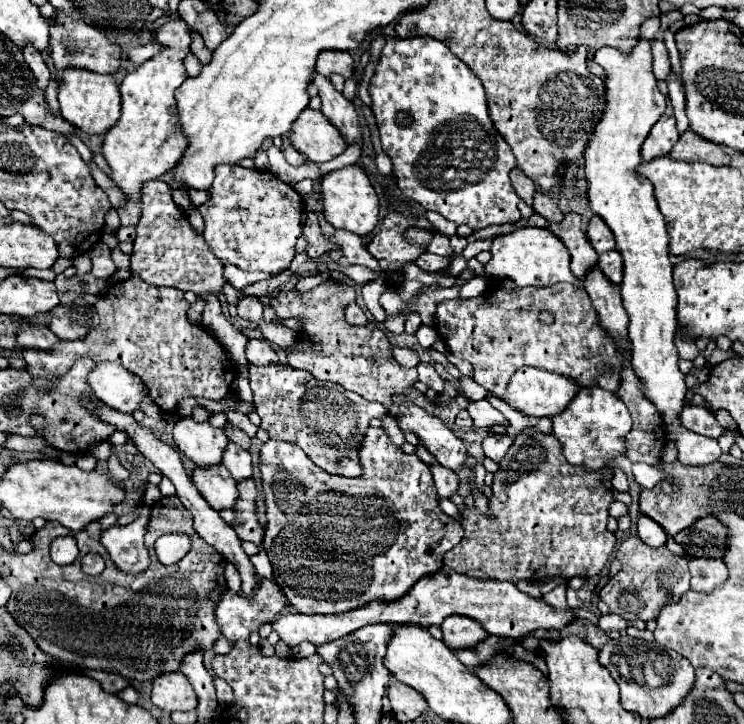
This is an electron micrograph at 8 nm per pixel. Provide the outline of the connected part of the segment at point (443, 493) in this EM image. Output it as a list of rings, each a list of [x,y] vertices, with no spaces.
[[[420,444],[416,446],[416,456],[418,456],[424,464],[430,466],[432,478],[434,478],[434,486],[436,486],[436,490],[438,490],[438,496],[440,496],[440,498],[450,498],[450,496],[458,490],[458,476],[456,476],[456,472],[450,472],[448,468],[442,468],[442,466],[434,460],[434,456],[430,456],[430,452],[426,452],[424,446],[420,446]]]

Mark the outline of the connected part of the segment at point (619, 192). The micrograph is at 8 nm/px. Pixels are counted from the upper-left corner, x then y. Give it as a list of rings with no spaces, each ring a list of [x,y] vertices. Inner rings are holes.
[[[640,38],[628,54],[616,48],[602,48],[594,54],[594,60],[606,72],[606,108],[584,150],[588,182],[586,198],[594,214],[600,216],[612,230],[616,250],[622,254],[624,278],[620,292],[622,304],[630,318],[630,366],[642,384],[644,396],[660,412],[662,424],[678,448],[678,462],[684,466],[710,464],[722,454],[718,442],[682,428],[678,420],[686,404],[686,376],[678,368],[678,350],[674,346],[674,336],[678,330],[678,300],[672,284],[672,264],[668,260],[668,232],[664,226],[664,216],[656,206],[652,184],[634,170],[642,162],[642,142],[666,110],[666,98],[656,88],[658,80],[652,72],[650,40]]]

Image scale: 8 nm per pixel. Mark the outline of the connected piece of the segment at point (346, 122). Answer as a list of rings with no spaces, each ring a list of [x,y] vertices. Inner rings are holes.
[[[314,74],[314,86],[322,98],[322,114],[340,130],[346,144],[350,146],[354,142],[362,142],[362,128],[354,104],[336,92],[330,80],[322,80],[318,74]]]

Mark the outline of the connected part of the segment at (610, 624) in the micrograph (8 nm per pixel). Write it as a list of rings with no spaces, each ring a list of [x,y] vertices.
[[[606,614],[600,618],[600,628],[602,630],[626,630],[628,622],[622,620],[622,616],[614,616],[614,614]]]

